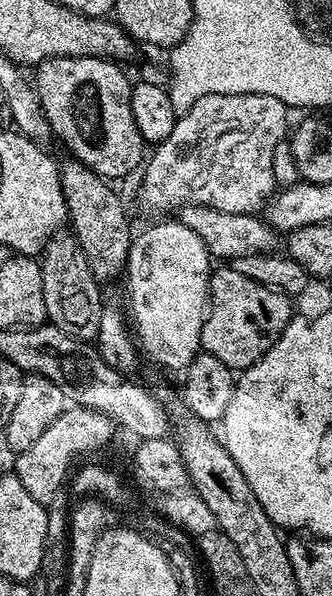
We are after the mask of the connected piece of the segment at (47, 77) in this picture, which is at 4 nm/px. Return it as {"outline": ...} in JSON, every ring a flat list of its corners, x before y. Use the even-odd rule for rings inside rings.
{"outline":[[54,56,42,60,34,69,35,76,33,72,35,92,54,139,60,140,74,159,111,182,129,175,145,160,145,141,133,122,133,84,119,68,116,61,101,56]]}

